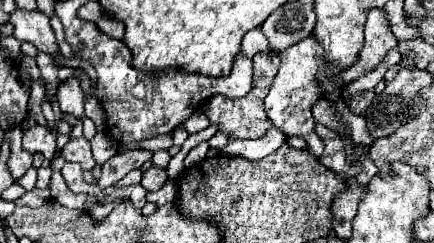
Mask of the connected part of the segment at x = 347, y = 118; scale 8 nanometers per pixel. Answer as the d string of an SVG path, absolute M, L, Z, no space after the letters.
M320 98L320 102L316 102L316 108L312 108L312 114L316 122L328 126L334 132L348 132L354 142L368 146L374 142L374 136L366 128L366 120L358 114L352 114L342 100L332 103L326 98Z

